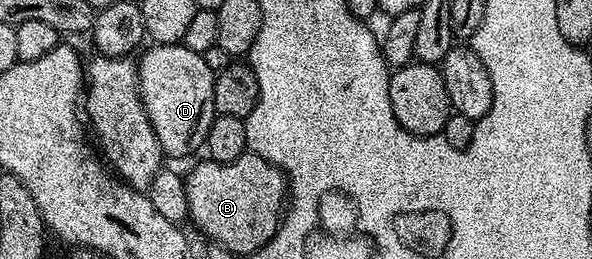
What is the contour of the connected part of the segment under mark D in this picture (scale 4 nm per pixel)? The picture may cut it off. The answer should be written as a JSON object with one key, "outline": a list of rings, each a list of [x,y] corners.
{"outline":[[[181,43],[150,45],[141,55],[142,61],[140,59],[138,63],[139,95],[162,146],[163,156],[182,159],[193,151],[201,152],[215,117],[212,93],[216,72],[208,69],[200,53],[192,53],[192,49]]]}

